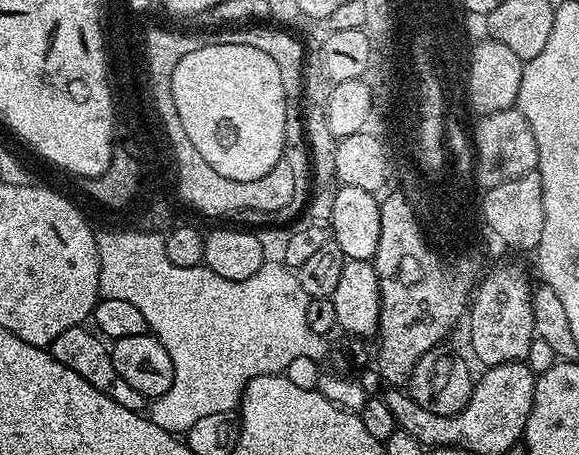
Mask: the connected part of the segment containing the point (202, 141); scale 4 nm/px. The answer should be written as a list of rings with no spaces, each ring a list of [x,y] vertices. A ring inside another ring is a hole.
[[[208,42],[204,48],[193,50],[193,54],[185,54],[181,62],[177,62],[177,70],[173,70],[172,78],[173,101],[177,104],[177,113],[181,116],[181,123],[185,126],[185,134],[189,134],[189,142],[197,146],[197,154],[217,170],[217,174],[225,174],[225,178],[233,178],[237,182],[253,182],[257,178],[265,178],[273,166],[285,154],[285,102],[283,100],[283,88],[279,88],[279,72],[275,72],[275,64],[263,56],[263,52],[251,52],[251,48],[222,48],[219,44]]]

